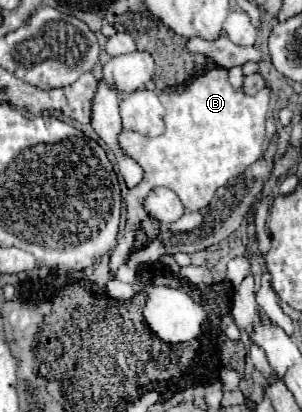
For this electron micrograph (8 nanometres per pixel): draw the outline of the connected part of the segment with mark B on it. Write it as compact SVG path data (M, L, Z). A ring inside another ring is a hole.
M214 64L206 68L202 74L198 74L198 78L190 78L186 86L180 86L174 92L160 92L160 100L166 108L166 128L162 136L132 136L130 130L122 130L118 134L118 144L124 154L136 160L144 170L142 182L128 190L126 196L128 222L118 244L118 248L124 248L124 252L130 252L138 222L146 216L142 208L146 192L156 186L172 188L188 212L198 212L210 204L220 186L234 176L240 176L260 158L262 144L266 140L266 96L250 96L242 88L236 90L228 82L228 70L222 66Z

